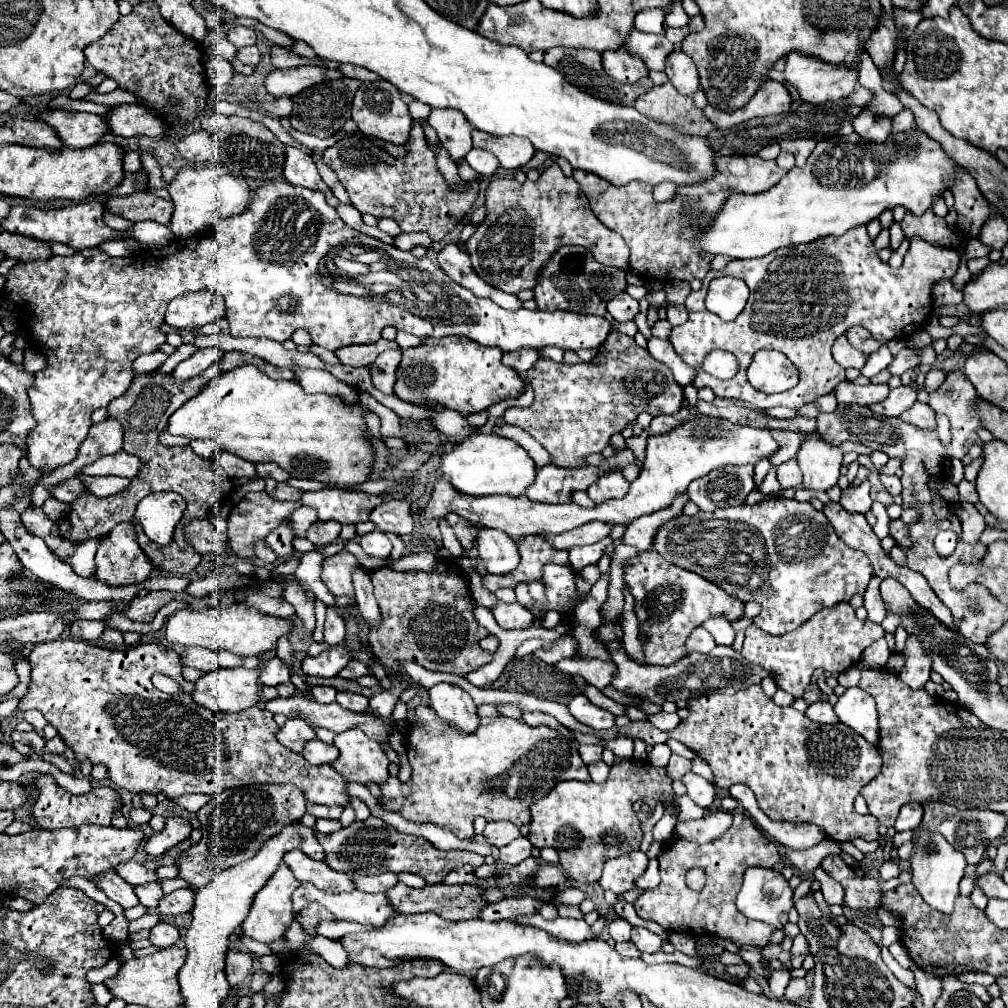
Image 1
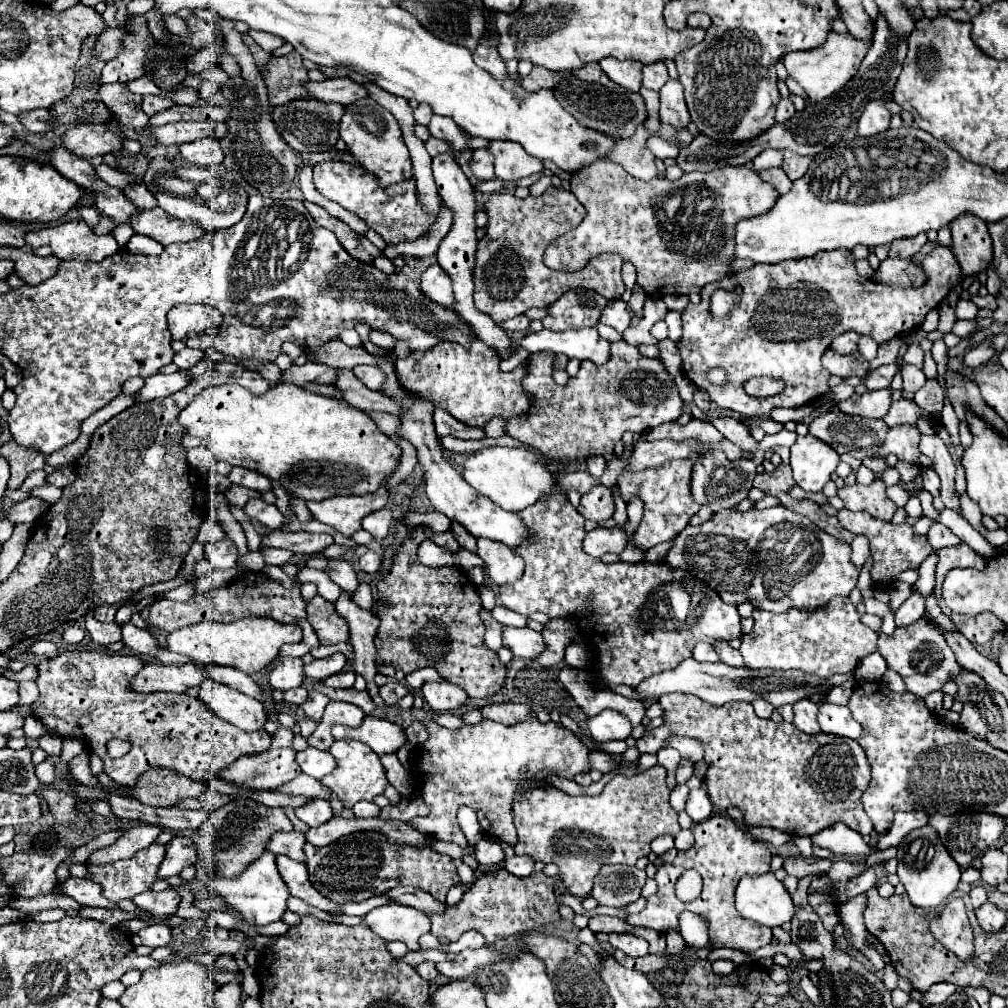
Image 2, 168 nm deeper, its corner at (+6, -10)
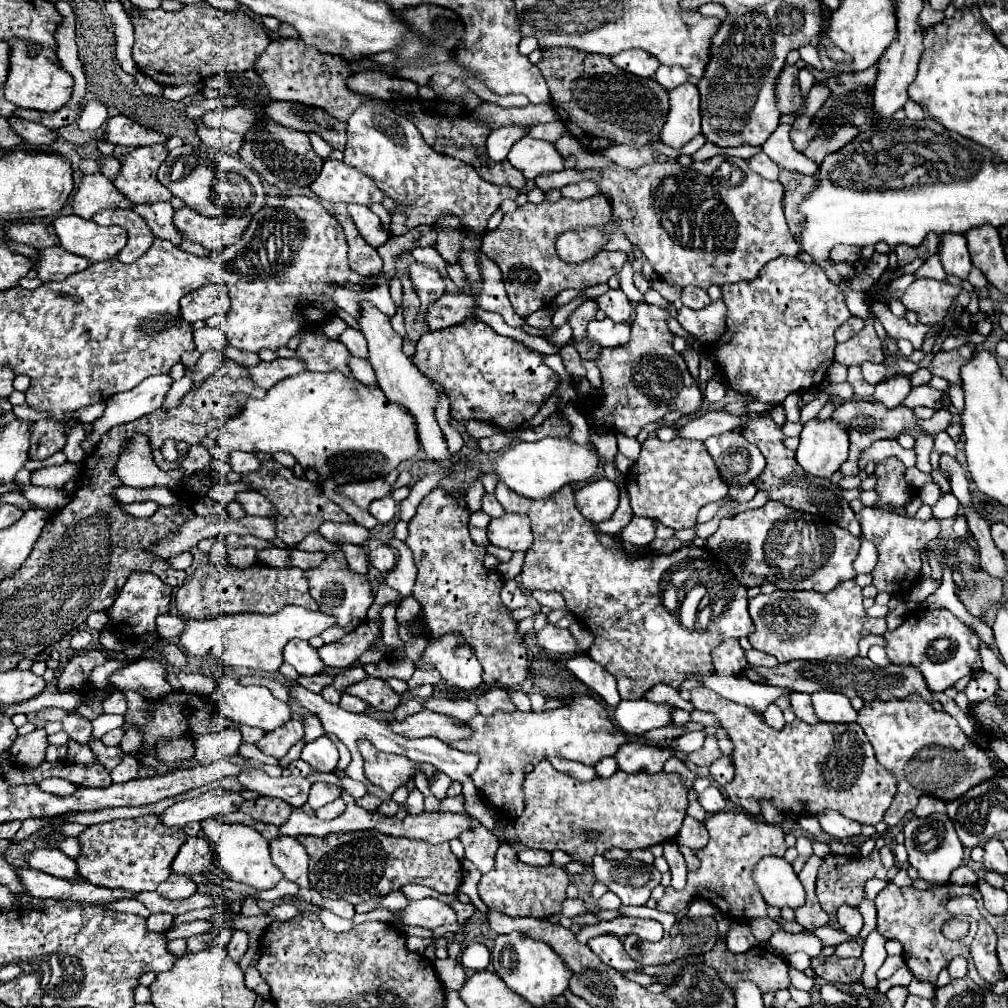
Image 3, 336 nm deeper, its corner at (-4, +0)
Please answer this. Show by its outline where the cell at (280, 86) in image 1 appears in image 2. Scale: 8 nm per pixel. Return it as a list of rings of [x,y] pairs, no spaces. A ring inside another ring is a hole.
[[[343,77],[343,79],[325,79],[321,83],[307,81],[305,89],[307,89],[309,97],[313,97],[313,99],[335,101],[335,103],[341,103],[341,105],[351,105],[351,103],[355,103],[355,99],[367,97],[365,87],[355,83],[355,81],[351,81],[349,77]]]

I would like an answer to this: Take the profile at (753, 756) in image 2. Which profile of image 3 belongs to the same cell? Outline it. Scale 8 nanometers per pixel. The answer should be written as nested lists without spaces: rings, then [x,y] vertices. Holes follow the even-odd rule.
[[[707,687],[693,689],[691,703],[701,711],[715,713],[721,721],[721,727],[729,733],[729,739],[733,741],[735,777],[729,785],[725,785],[725,793],[735,805],[743,807],[751,815],[759,815],[759,799],[769,799],[777,809],[795,811],[801,817],[819,815],[827,809],[833,809],[849,819],[859,821],[861,825],[877,825],[883,819],[887,807],[891,805],[893,795],[897,793],[895,777],[883,765],[879,765],[867,735],[857,723],[809,725],[795,719],[793,723],[785,723],[781,731],[775,731],[763,721],[759,713],[753,713],[743,705],[723,699]]]

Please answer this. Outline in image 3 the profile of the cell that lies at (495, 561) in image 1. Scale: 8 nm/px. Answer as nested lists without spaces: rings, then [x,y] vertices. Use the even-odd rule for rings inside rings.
[[[505,513],[489,523],[489,541],[495,547],[505,547],[509,551],[527,551],[531,547],[533,535],[529,519],[519,513]]]

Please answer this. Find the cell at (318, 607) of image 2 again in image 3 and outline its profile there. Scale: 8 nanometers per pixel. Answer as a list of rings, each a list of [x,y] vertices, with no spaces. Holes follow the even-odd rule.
[[[341,551],[325,553],[325,561],[319,567],[305,569],[303,575],[305,575],[307,583],[309,583],[311,597],[319,605],[319,611],[323,611],[327,615],[335,615],[337,617],[337,625],[347,625],[353,619],[363,619],[367,615],[367,609],[371,607],[371,603],[375,599],[367,575],[353,573],[349,569],[347,559],[345,559],[345,555]]]

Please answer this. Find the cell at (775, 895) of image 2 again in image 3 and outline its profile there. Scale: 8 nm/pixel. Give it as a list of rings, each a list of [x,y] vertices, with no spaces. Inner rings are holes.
[[[763,857],[757,865],[755,883],[759,885],[759,891],[765,899],[765,903],[773,907],[791,907],[797,909],[805,903],[805,891],[803,885],[793,871],[791,863],[783,857]]]

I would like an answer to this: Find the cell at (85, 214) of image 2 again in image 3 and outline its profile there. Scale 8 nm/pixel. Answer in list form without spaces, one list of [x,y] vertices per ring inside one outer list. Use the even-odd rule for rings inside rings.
[[[93,173],[81,179],[81,185],[73,195],[71,207],[73,207],[73,215],[91,219],[101,209],[119,207],[121,201],[123,201],[121,191],[117,191],[115,185],[111,185],[111,181],[105,175]]]

